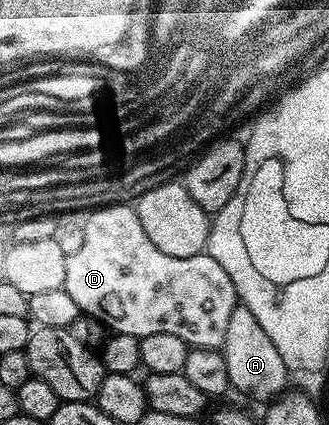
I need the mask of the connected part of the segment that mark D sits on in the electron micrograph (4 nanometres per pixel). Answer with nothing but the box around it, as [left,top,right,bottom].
[62,203,237,350]

